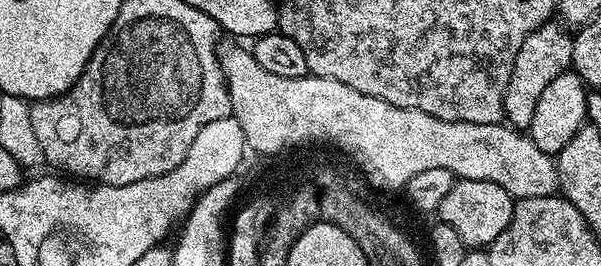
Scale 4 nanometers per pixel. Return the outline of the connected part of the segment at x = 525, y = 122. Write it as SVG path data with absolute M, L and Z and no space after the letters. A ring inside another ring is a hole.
M544 23L528 34L528 38L524 38L524 46L520 46L516 53L516 62L504 90L504 120L509 127L529 129L532 114L536 114L536 102L540 102L540 94L544 94L544 86L548 86L552 78L560 78L560 74L571 71L573 35L569 31L566 33L567 29L561 23L554 23Z

